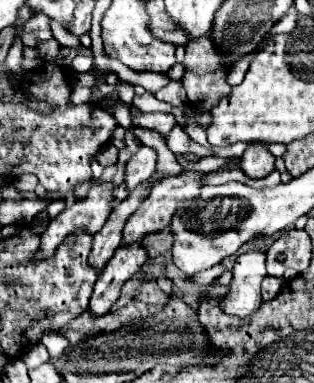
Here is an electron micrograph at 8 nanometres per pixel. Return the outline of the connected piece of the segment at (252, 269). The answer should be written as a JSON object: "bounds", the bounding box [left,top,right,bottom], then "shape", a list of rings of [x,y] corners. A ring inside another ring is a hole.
{"bounds":[219,252,267,318],"shape":[[[263,252],[241,254],[231,272],[233,280],[229,284],[229,292],[221,298],[219,308],[225,314],[233,314],[239,318],[251,316],[253,312],[259,310],[261,304],[261,280],[267,276],[265,254]]]}

